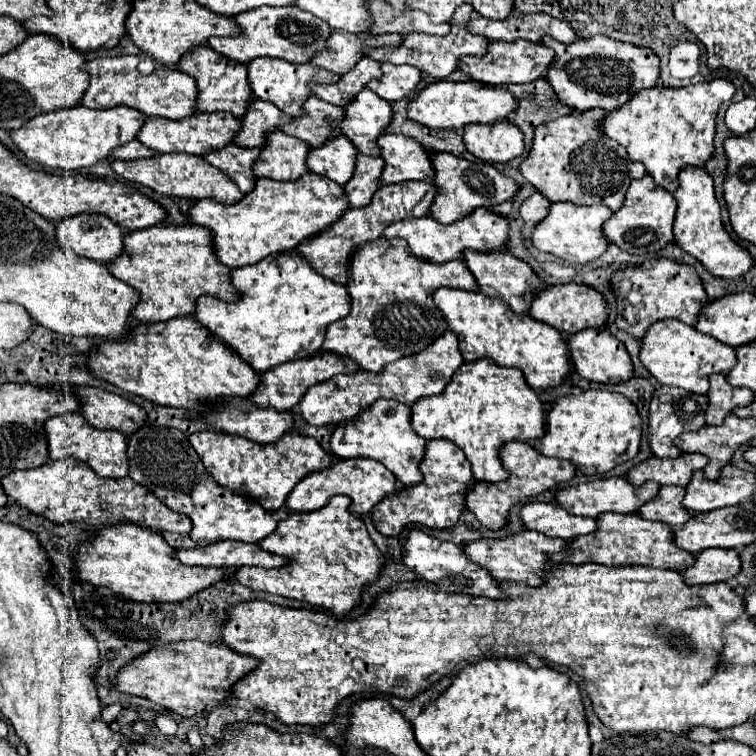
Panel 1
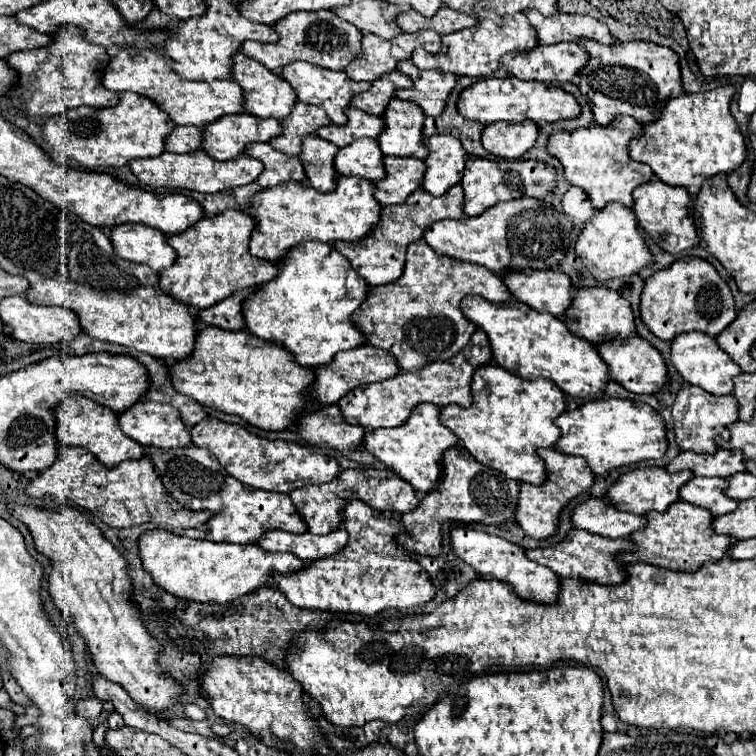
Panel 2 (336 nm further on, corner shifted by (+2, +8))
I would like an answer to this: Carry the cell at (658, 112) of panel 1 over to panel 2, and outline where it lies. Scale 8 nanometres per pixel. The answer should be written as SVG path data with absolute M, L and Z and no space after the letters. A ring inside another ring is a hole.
M727 84L715 90L671 98L663 106L661 116L651 124L643 124L643 132L629 142L629 156L635 162L649 164L661 182L681 186L695 196L707 178L731 172L745 160L745 140L729 112L733 94L735 88Z

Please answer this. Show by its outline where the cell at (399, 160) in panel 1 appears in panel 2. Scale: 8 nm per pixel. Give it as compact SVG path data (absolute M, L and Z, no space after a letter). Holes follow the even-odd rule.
M437 134L423 138L423 144L429 148L425 162L425 174L421 188L433 196L443 196L451 186L461 182L467 152L461 142L449 134Z

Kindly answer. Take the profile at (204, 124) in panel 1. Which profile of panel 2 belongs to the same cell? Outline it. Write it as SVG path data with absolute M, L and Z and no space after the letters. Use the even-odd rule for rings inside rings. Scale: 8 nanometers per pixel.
M227 114L203 126L201 150L215 160L235 158L251 142L269 142L281 134L279 120L257 118L251 114Z

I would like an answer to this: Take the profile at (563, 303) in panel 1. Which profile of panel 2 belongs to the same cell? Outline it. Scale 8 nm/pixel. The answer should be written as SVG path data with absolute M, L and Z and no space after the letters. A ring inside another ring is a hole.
M595 286L595 288L579 288L577 296L573 296L571 306L563 314L563 322L567 328L579 336L589 340L591 344L601 344L613 338L627 338L629 334L635 332L633 324L633 312L631 304L615 290L609 290L605 286Z

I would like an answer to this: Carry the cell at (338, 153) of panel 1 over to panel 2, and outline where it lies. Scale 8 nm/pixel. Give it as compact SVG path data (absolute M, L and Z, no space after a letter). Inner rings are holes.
M359 138L353 144L349 144L337 152L335 170L341 176L361 176L365 180L377 182L385 176L381 158L383 158L383 152L379 150L377 140Z

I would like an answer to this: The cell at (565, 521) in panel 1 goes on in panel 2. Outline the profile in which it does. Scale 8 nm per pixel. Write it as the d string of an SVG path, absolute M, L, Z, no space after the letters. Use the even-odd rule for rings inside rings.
M589 498L577 504L571 512L571 522L575 528L607 538L629 538L631 532L645 526L643 516L619 512L603 498Z

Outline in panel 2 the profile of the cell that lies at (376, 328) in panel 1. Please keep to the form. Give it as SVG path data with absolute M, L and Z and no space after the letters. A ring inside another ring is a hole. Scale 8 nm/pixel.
M415 240L407 248L407 262L405 262L405 270L403 270L401 278L397 278L395 282L383 284L383 286L369 288L367 298L353 312L351 320L365 336L367 344L391 352L403 372L413 372L429 362L449 360L469 342L471 334L475 332L475 324L469 322L459 308L459 302L467 294L485 296L489 302L505 302L511 298L501 276L497 276L495 272L489 272L487 268L481 268L477 264L469 264L469 262L453 260L449 256L441 256L433 248L429 248L429 244L425 240Z

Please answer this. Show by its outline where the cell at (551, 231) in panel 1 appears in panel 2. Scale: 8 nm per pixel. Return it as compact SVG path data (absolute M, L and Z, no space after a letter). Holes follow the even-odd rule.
M607 204L601 210L595 210L591 220L583 226L577 244L575 244L577 256L587 266L587 270L597 280L609 280L619 276L631 276L637 274L641 268L647 268L653 262L653 256L649 248L645 246L641 234L637 232L637 220L631 212L631 208L623 204Z

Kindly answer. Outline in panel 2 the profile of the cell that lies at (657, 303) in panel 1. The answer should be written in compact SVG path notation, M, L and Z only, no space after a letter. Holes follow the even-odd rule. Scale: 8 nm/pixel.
M687 256L673 262L669 268L659 270L647 278L641 304L639 304L643 324L661 340L673 340L681 332L699 330L709 336L717 336L725 326L729 326L735 316L735 304L729 286L721 280L717 270L703 258Z

